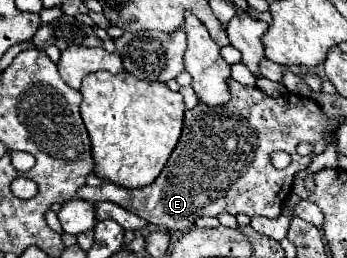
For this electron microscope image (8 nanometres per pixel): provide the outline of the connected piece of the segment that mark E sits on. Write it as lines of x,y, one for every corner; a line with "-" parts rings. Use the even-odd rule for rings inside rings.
232,77
228,79
228,89
228,103
218,107
198,103
194,109
186,111
182,137
154,183
140,189
126,189
114,183
102,183
100,187
84,185
78,189
78,197
90,203
114,201
158,225
166,233
186,233
194,229
194,221
204,215
216,217
220,213
244,213
248,217
262,215
278,219
284,201
292,193
294,175
306,169
314,155
324,151
326,117
308,97
294,93
270,97
256,87
234,81
-
300,141
314,145
314,151
308,157
296,153
-
276,151
286,151
292,157
292,163
282,171
276,171
270,163
270,157

